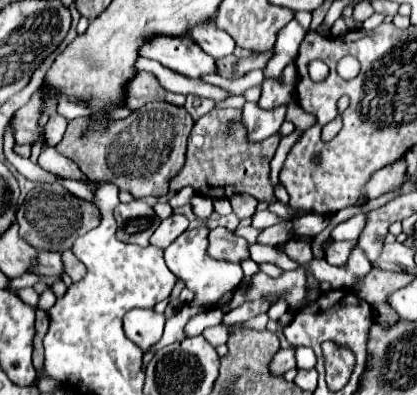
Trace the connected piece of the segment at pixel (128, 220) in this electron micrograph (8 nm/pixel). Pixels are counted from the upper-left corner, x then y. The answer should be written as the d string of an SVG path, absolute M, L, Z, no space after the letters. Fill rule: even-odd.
M135 199L127 205L119 203L115 207L115 221L117 221L117 239L141 247L149 245L153 231L161 223L151 205L145 203L143 199Z

